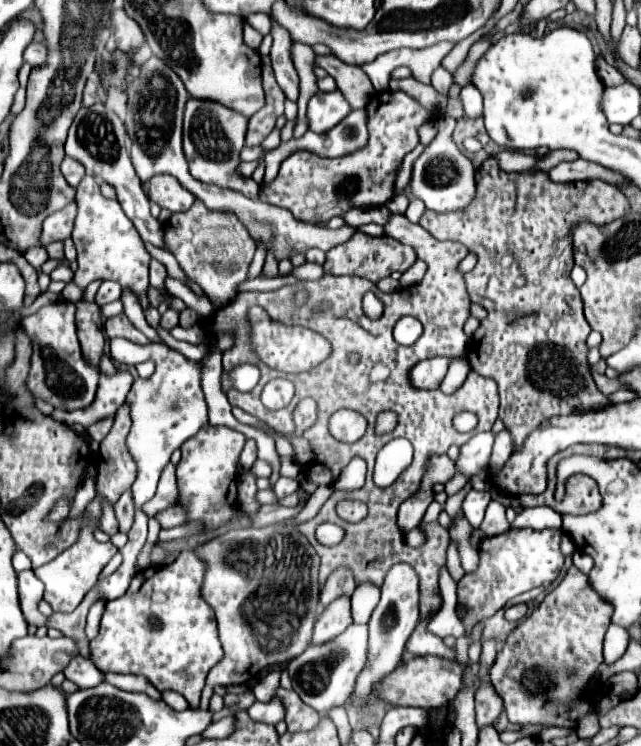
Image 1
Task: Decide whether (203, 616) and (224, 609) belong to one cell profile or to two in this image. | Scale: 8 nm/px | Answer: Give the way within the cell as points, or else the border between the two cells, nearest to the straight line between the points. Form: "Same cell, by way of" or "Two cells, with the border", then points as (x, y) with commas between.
Two cells, with the border (206, 574), (204, 575), (202, 585), (202, 595), (204, 601), (207, 601), (207, 604), (213, 609), (223, 652)

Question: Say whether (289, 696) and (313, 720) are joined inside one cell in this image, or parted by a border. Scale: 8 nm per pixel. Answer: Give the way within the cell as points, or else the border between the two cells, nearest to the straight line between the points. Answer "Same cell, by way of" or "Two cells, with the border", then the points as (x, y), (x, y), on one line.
Same cell, by way of (298, 717)

